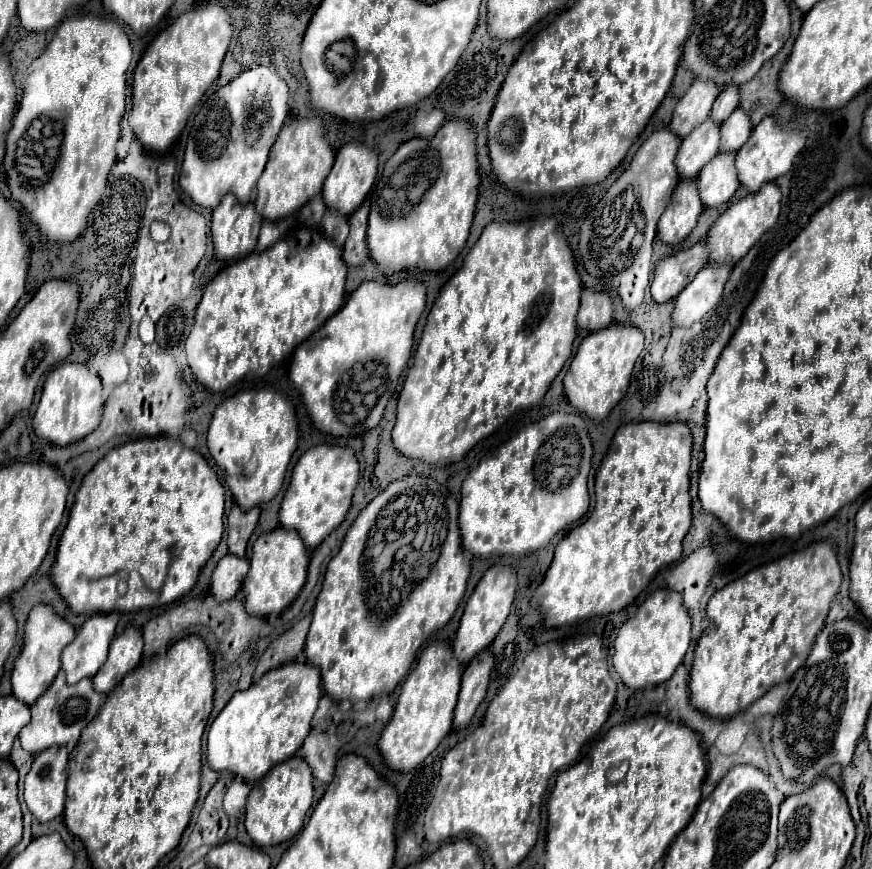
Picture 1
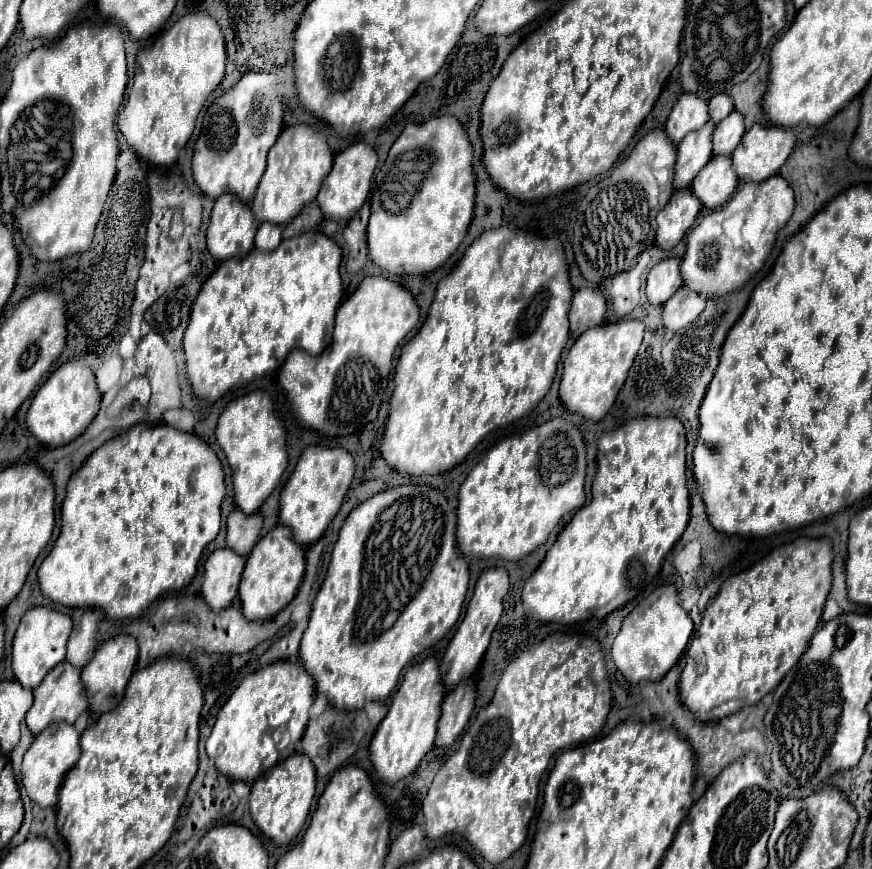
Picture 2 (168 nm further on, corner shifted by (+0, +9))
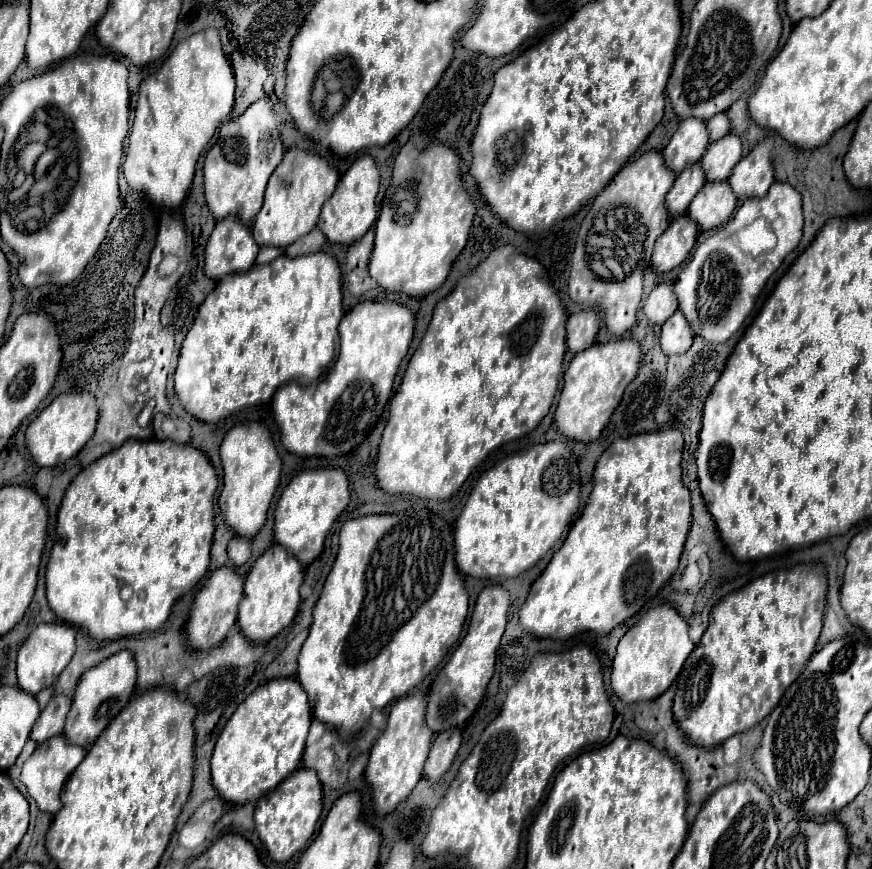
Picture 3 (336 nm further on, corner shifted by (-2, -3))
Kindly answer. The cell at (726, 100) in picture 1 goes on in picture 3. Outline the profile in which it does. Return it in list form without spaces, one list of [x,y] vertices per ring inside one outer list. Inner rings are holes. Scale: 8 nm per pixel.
[[[724,112],[712,116],[712,120],[708,120],[708,134],[710,134],[710,140],[718,140],[722,136],[726,136],[730,132],[730,120]]]

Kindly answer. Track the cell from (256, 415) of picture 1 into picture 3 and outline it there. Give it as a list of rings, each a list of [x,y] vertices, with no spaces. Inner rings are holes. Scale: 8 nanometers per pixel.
[[[240,422],[232,426],[220,444],[220,458],[224,466],[220,510],[234,534],[252,538],[266,522],[266,512],[270,508],[282,472],[282,462],[270,430],[260,422]]]

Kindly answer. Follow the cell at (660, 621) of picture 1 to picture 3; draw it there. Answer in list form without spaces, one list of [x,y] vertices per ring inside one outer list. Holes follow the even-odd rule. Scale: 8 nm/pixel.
[[[664,604],[650,608],[618,642],[612,662],[612,690],[624,702],[652,700],[664,694],[694,650],[694,642],[690,640],[688,630],[688,622],[672,606]]]

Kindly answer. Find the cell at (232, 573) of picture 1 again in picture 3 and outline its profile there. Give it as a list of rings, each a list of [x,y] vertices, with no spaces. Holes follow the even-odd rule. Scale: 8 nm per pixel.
[[[220,566],[210,574],[206,584],[198,590],[190,610],[190,618],[186,622],[188,642],[192,648],[208,650],[212,646],[218,646],[224,640],[226,632],[234,626],[238,616],[238,602],[242,600],[242,584],[244,584],[244,578],[236,574],[236,570],[230,566]]]

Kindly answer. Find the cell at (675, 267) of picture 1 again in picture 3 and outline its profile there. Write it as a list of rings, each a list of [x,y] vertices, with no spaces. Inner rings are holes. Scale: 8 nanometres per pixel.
[[[658,284],[644,302],[644,314],[652,324],[664,324],[678,308],[672,284]]]

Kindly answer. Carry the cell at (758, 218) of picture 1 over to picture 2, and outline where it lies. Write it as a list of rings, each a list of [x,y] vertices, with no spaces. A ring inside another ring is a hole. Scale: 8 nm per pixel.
[[[780,174],[758,184],[744,184],[730,202],[706,214],[686,236],[686,254],[680,264],[684,286],[706,298],[722,298],[740,290],[764,266],[778,230],[786,226],[792,212],[794,192]]]

